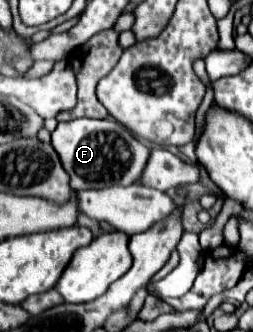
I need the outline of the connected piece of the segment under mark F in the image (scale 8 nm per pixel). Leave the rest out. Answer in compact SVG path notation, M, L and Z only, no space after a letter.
M77 118L71 122L61 122L51 134L51 144L61 158L65 172L69 174L71 190L135 184L135 180L143 174L149 156L149 148L143 146L115 118L105 118L105 120Z

